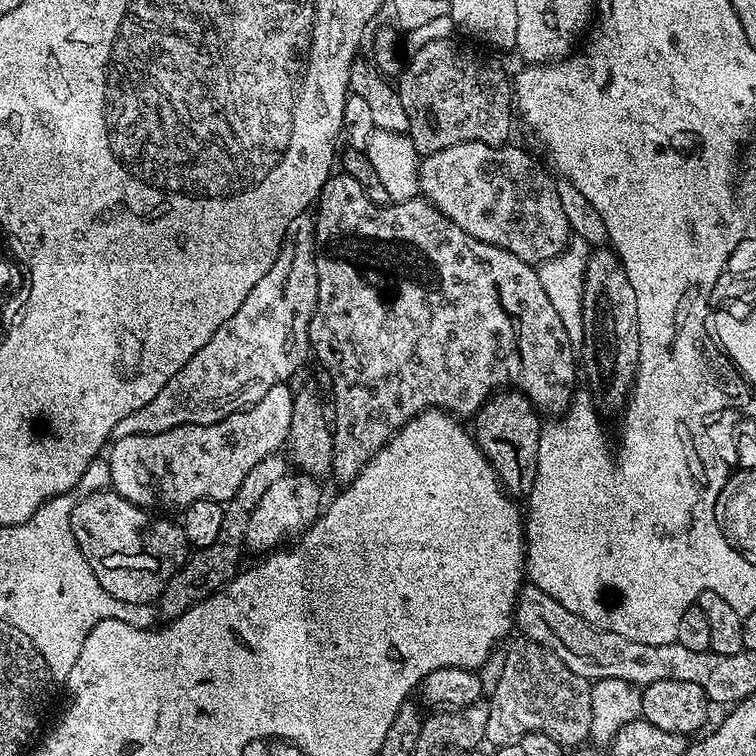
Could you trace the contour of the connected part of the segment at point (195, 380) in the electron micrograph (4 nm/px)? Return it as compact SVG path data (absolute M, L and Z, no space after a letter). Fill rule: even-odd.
M305 214L294 218L284 235L284 245L280 247L280 256L266 270L262 282L246 294L246 302L214 330L210 342L142 406L142 410L134 410L127 418L122 418L118 426L114 426L112 436L121 440L127 436L149 436L150 434L162 434L166 430L174 430L178 426L187 424L213 424L230 414L249 408L254 402L258 402L270 390L270 386L291 381L291 376L304 364L304 359L309 359L308 327L312 311L316 308L318 298L318 270L316 269L316 222L311 215Z

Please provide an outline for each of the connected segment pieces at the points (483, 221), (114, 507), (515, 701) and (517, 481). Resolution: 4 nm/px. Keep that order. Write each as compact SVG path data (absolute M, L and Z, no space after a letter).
M482 142L446 146L446 150L438 150L421 159L418 188L423 199L430 201L442 215L450 218L450 222L466 230L466 234L498 246L527 264L539 266L567 247L570 229L562 210L562 202L558 199L557 181L552 180L553 173L548 173L534 157L522 149L512 147L492 148Z
M105 490L95 492L81 500L79 506L72 515L72 529L74 538L90 566L94 570L94 578L114 598L122 602L134 602L135 604L152 604L156 602L163 592L163 588L175 572L184 566L190 555L190 545L183 527L172 520L155 520L151 511L131 504L118 493Z
M517 638L504 656L500 677L496 680L488 705L490 718L486 718L485 741L492 746L510 741L531 732L546 734L562 746L580 746L591 734L592 684L570 670L545 646L525 638Z
M514 388L498 392L493 393L473 417L472 433L505 491L514 498L524 498L532 492L536 477L542 420L523 392Z

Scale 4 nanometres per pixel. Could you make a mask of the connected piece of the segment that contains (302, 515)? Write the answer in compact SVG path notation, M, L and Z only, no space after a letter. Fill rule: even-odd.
M287 474L286 476L272 482L267 489L266 494L258 501L258 506L254 507L254 512L250 514L249 526L246 527L243 543L246 545L247 551L260 552L256 554L267 554L283 545L285 542L291 541L300 535L305 528L315 524L322 511L322 503L320 504L320 483L321 481L315 476L305 474Z

